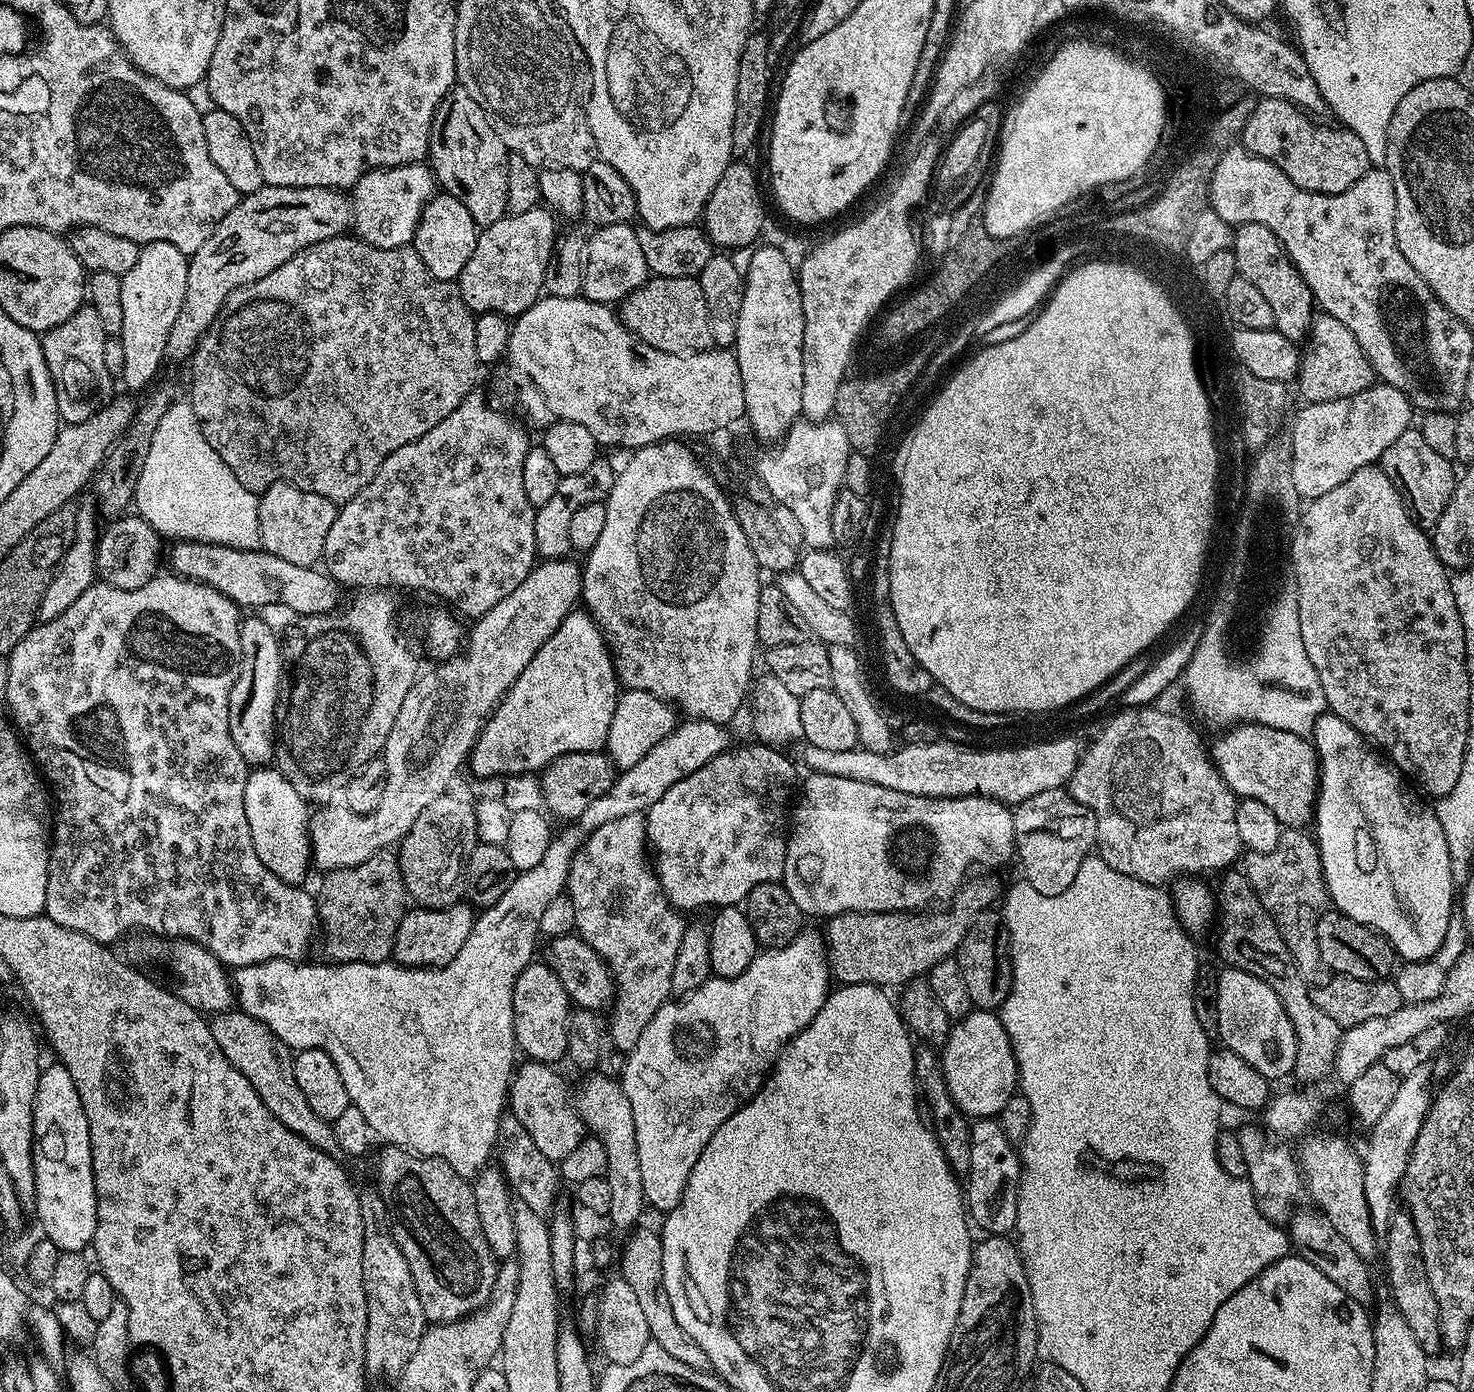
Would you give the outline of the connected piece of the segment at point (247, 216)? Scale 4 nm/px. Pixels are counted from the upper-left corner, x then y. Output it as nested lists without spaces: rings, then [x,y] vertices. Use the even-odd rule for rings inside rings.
[[[269,184],[263,188],[247,193],[247,195],[236,203],[234,210],[230,210],[230,214],[226,214],[226,218],[222,218],[216,223],[216,229],[212,231],[210,238],[206,238],[206,242],[202,242],[202,246],[198,246],[198,250],[191,253],[188,262],[188,273],[186,274],[186,298],[182,298],[182,310],[178,310],[178,318],[174,318],[174,326],[170,326],[170,336],[166,338],[165,357],[167,357],[169,361],[187,361],[192,353],[196,351],[196,344],[200,341],[200,337],[203,336],[204,331],[220,316],[222,306],[231,292],[238,290],[242,286],[246,286],[250,282],[254,282],[258,278],[266,278],[266,274],[270,274],[270,270],[278,270],[278,266],[282,266],[282,262],[290,262],[290,258],[294,258],[294,254],[306,250],[311,244],[326,242],[335,236],[343,236],[351,228],[352,201],[343,191],[335,188],[295,188],[294,186],[274,186],[273,184]]]

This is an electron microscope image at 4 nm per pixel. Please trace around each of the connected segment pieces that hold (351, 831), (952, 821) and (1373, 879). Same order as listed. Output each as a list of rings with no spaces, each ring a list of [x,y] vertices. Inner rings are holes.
[[[561,558],[559,560],[544,560],[543,562],[537,563],[536,567],[533,568],[530,575],[528,575],[527,578],[522,582],[522,586],[518,586],[514,589],[514,594],[506,594],[506,598],[502,598],[502,602],[498,602],[498,606],[494,606],[494,610],[490,610],[488,613],[486,613],[485,616],[479,617],[475,621],[476,624],[472,628],[472,633],[467,633],[466,636],[466,647],[463,649],[462,654],[457,654],[455,656],[451,656],[448,660],[441,660],[439,663],[437,663],[435,666],[436,668],[432,668],[429,670],[428,673],[417,675],[416,681],[413,682],[413,684],[410,686],[410,690],[406,694],[406,699],[402,702],[402,710],[398,710],[398,718],[394,718],[394,726],[390,726],[390,734],[386,738],[386,742],[384,743],[384,751],[382,753],[382,759],[384,761],[384,765],[386,766],[386,790],[382,790],[382,802],[378,802],[378,810],[374,810],[370,814],[354,814],[350,811],[349,808],[346,806],[341,806],[339,803],[332,802],[329,803],[327,806],[320,806],[315,809],[311,813],[309,822],[308,822],[308,837],[310,838],[310,842],[312,843],[312,863],[315,865],[315,867],[318,869],[321,868],[321,873],[327,874],[330,872],[333,872],[334,870],[338,870],[339,868],[349,868],[350,866],[358,866],[358,862],[366,862],[366,858],[370,858],[375,854],[375,852],[383,852],[385,850],[391,849],[393,846],[399,845],[399,842],[402,837],[407,834],[407,832],[410,830],[410,826],[414,826],[414,818],[418,818],[418,814],[422,814],[422,810],[426,810],[426,806],[430,806],[430,802],[434,802],[434,798],[438,798],[439,796],[445,795],[449,791],[448,788],[452,784],[452,779],[456,776],[456,771],[460,768],[460,763],[467,761],[469,759],[470,753],[472,751],[472,747],[476,744],[476,737],[479,736],[481,728],[484,727],[485,720],[488,719],[489,716],[492,714],[492,709],[496,707],[497,704],[500,703],[501,698],[505,696],[505,694],[508,693],[509,686],[518,678],[518,674],[522,674],[522,670],[526,670],[526,666],[530,662],[530,658],[534,658],[534,654],[540,649],[542,646],[542,642],[546,642],[546,638],[550,638],[550,634],[554,634],[554,630],[558,630],[558,626],[562,626],[562,622],[564,619],[567,618],[571,614],[571,612],[577,607],[578,601],[581,599],[582,593],[584,590],[584,574],[581,568],[581,565],[579,563],[575,564],[574,561],[572,561],[572,558]]]
[[[812,772],[809,777],[809,780],[804,784],[804,789],[802,789],[803,784],[799,789],[798,799],[794,804],[794,819],[790,824],[786,866],[782,881],[790,898],[794,898],[795,904],[800,907],[805,917],[824,916],[823,918],[831,918],[842,916],[845,912],[914,912],[924,910],[929,906],[951,901],[952,897],[956,895],[956,891],[969,879],[970,873],[968,871],[975,864],[981,864],[984,870],[996,870],[992,868],[1000,868],[1003,864],[1010,863],[1011,860],[1013,863],[1016,856],[1013,809],[997,800],[991,800],[985,796],[932,798],[918,794],[902,794],[898,790],[886,790],[886,786],[878,786],[870,782],[854,782],[854,778],[836,778],[821,772]]]
[[[1325,711],[1324,715],[1320,716],[1318,722],[1312,727],[1311,735],[1314,737],[1316,757],[1320,759],[1320,788],[1316,792],[1314,839],[1320,851],[1322,874],[1326,882],[1331,907],[1335,911],[1346,914],[1346,918],[1354,918],[1354,922],[1362,922],[1362,926],[1370,926],[1375,932],[1385,936],[1390,942],[1393,952],[1401,961],[1433,959],[1438,946],[1442,946],[1442,938],[1446,938],[1450,918],[1454,915],[1454,892],[1452,896],[1454,885],[1450,870],[1450,846],[1446,846],[1446,834],[1442,834],[1442,822],[1438,822],[1435,811],[1429,805],[1427,808],[1423,804],[1425,801],[1413,791],[1404,773],[1391,760],[1381,755],[1369,741],[1365,740],[1362,733],[1354,730],[1354,726],[1350,726],[1350,722],[1338,718],[1333,712]]]

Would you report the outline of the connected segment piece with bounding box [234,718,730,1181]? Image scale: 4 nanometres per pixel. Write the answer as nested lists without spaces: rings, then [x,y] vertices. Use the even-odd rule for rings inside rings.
[[[688,718],[677,723],[676,728],[670,734],[666,734],[666,738],[662,738],[662,742],[658,742],[658,746],[652,747],[640,761],[634,762],[634,766],[623,769],[610,786],[610,790],[606,790],[606,794],[602,794],[602,798],[594,798],[594,802],[590,802],[590,806],[586,806],[586,810],[582,810],[580,819],[575,821],[574,826],[565,827],[568,828],[565,832],[557,831],[553,835],[550,846],[546,846],[546,854],[542,858],[542,862],[538,862],[538,866],[530,866],[530,870],[517,872],[514,882],[510,882],[510,890],[506,890],[506,894],[502,894],[502,898],[498,898],[498,902],[494,902],[494,906],[483,909],[473,919],[470,934],[466,938],[466,942],[462,942],[462,950],[458,950],[458,954],[449,964],[409,966],[395,963],[391,959],[383,960],[377,964],[370,962],[308,964],[309,962],[294,960],[258,962],[245,968],[235,969],[234,1000],[239,1011],[250,1014],[250,1018],[262,1022],[290,1049],[317,1048],[330,1054],[330,1058],[334,1058],[334,1066],[338,1066],[338,1074],[342,1074],[342,1083],[346,1085],[346,1094],[350,1103],[358,1106],[358,1110],[362,1110],[366,1122],[370,1122],[373,1133],[379,1139],[381,1136],[385,1145],[406,1148],[421,1156],[438,1158],[442,1162],[454,1166],[454,1170],[463,1180],[471,1181],[484,1167],[489,1165],[491,1160],[488,1159],[493,1159],[500,1117],[506,1112],[508,1085],[514,1075],[514,1065],[517,1063],[518,1049],[516,1031],[514,1030],[514,982],[518,978],[518,974],[522,974],[526,965],[533,963],[532,951],[535,950],[536,940],[538,941],[540,936],[542,910],[546,910],[546,906],[550,906],[550,902],[554,902],[554,898],[561,896],[567,889],[572,855],[580,849],[587,833],[598,830],[598,826],[604,826],[606,822],[612,822],[614,818],[622,818],[626,814],[634,814],[635,812],[647,813],[649,806],[658,802],[658,798],[662,798],[662,794],[666,794],[666,790],[670,790],[670,786],[674,786],[674,782],[682,782],[682,778],[686,778],[690,774],[694,774],[694,770],[706,766],[706,762],[713,760],[720,752],[729,751],[728,731],[729,729],[725,725],[715,724],[709,720]]]

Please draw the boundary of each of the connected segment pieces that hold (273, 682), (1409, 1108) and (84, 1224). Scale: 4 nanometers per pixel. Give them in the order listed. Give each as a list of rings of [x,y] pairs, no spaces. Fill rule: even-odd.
[[[248,614],[241,619],[238,630],[240,659],[234,678],[234,686],[228,699],[230,714],[230,738],[238,746],[238,754],[249,766],[264,766],[273,759],[276,751],[276,703],[280,689],[282,654],[281,637],[258,614]]]
[[[1423,1064],[1418,1066],[1418,1070],[1414,1070],[1414,1074],[1403,1077],[1398,1086],[1398,1095],[1390,1101],[1390,1106],[1384,1111],[1382,1118],[1378,1118],[1378,1122],[1374,1122],[1367,1129],[1368,1141],[1364,1144],[1364,1152],[1362,1151],[1362,1186],[1366,1190],[1370,1222],[1378,1238],[1382,1238],[1388,1232],[1393,1211],[1398,1204],[1396,1193],[1400,1181],[1404,1179],[1412,1147],[1422,1130],[1422,1122],[1428,1117],[1430,1092],[1428,1096],[1427,1088],[1432,1080],[1432,1070],[1429,1065]]]
[[[59,1062],[45,1067],[38,1078],[38,1090],[34,1098],[34,1186],[36,1202],[34,1211],[38,1216],[43,1239],[49,1240],[60,1252],[84,1252],[91,1245],[98,1222],[96,1187],[92,1173],[92,1147],[90,1130],[86,1122],[86,1110],[82,1110],[82,1098],[74,1087],[70,1070]]]

